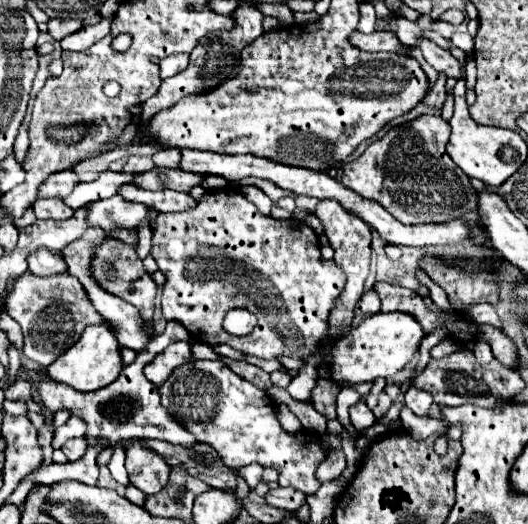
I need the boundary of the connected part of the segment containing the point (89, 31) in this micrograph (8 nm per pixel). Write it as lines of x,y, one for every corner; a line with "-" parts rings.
103,18
95,26
83,26
75,34
63,38
61,48
63,50
85,50
87,46
91,46
97,40
101,40
103,36
109,36
109,32
111,32
109,26
111,26
111,18

